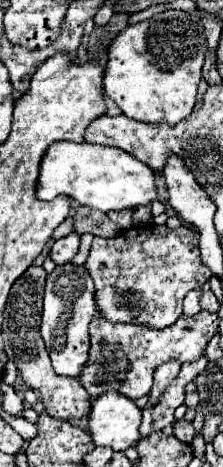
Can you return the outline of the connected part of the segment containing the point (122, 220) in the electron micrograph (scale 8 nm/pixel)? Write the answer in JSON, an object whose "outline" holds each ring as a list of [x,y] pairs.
{"outline":[[[119,210],[119,212],[109,212],[107,216],[117,224],[117,226],[121,226],[121,228],[131,228],[133,226],[133,222],[131,222],[131,210]]]}

